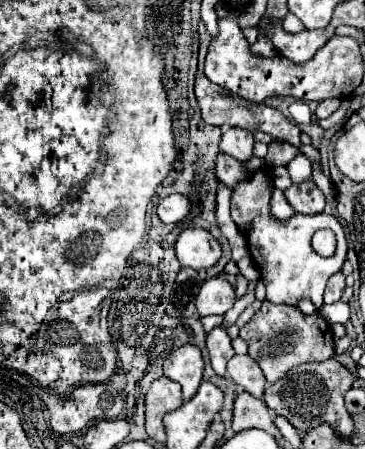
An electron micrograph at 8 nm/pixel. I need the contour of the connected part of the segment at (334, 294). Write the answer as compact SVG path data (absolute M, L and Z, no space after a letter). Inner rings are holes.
M335 273L327 283L325 303L337 303L341 299L341 295L343 295L343 289L345 289L345 275L343 273Z

